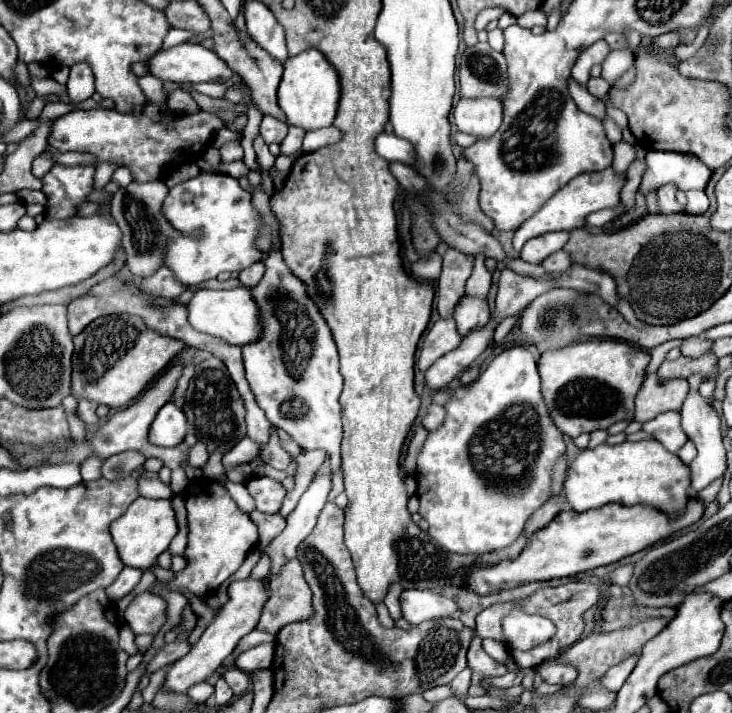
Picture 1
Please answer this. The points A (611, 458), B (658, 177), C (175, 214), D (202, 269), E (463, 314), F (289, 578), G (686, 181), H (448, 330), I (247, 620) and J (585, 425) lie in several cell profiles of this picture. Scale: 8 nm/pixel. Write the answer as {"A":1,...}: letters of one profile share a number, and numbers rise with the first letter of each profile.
{"A":1,"B":2,"C":3,"D":3,"E":4,"F":5,"G":2,"H":6,"I":7,"J":8}

